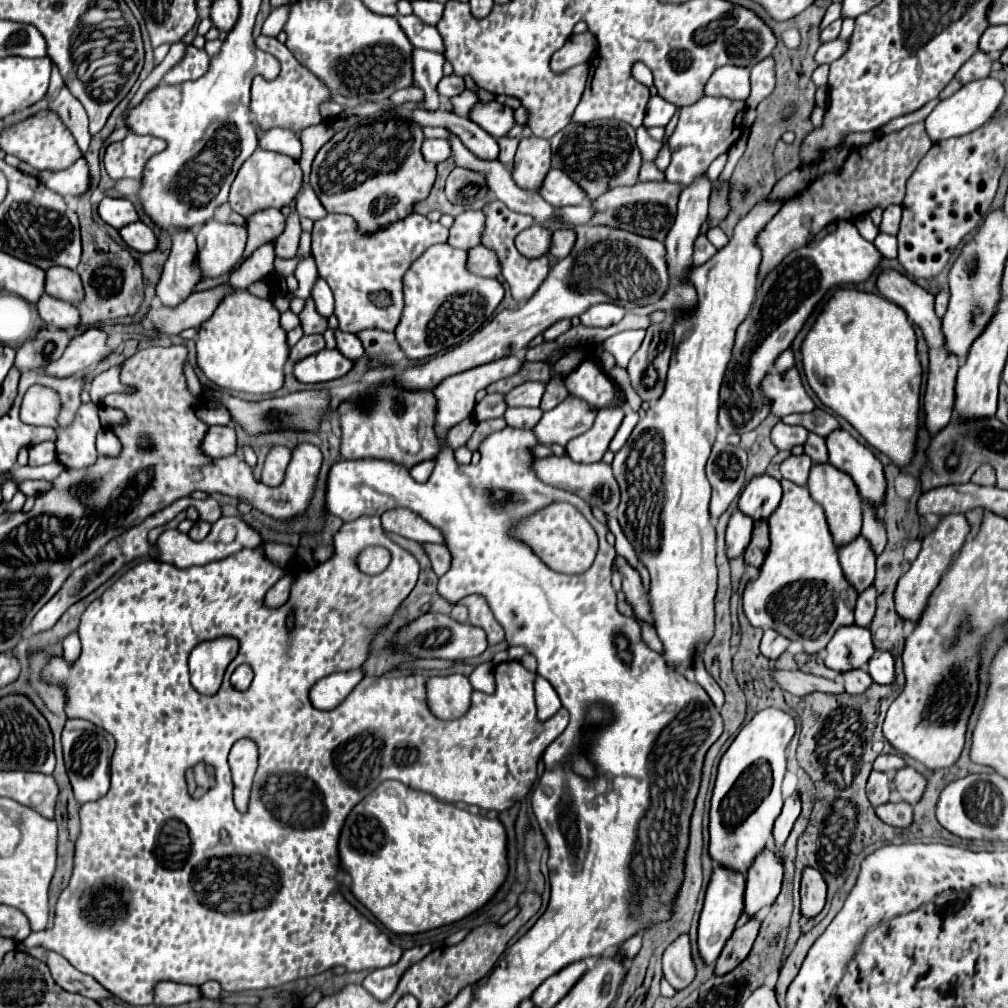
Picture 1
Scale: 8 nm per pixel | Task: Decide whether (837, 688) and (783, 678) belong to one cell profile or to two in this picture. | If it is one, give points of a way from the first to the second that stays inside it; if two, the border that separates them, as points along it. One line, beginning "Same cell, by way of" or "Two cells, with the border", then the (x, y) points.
Same cell, by way of (810, 680)

